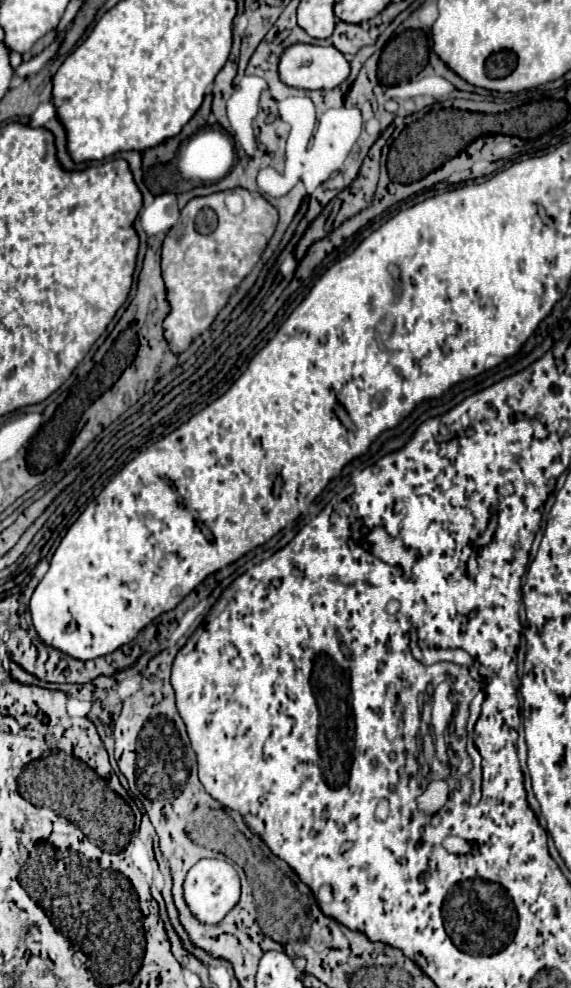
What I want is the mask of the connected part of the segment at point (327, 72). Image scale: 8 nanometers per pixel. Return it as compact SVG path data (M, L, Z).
M296 44L284 50L280 58L280 78L292 88L306 88L306 90L330 90L340 86L350 74L350 62L346 60L340 50L334 46L310 46L310 44Z

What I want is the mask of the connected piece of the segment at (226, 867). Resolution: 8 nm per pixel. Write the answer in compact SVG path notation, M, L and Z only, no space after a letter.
M204 858L194 864L194 868L186 874L184 898L190 904L196 918L200 918L200 922L204 922L204 924L220 922L236 906L240 895L241 884L238 872L224 860Z

